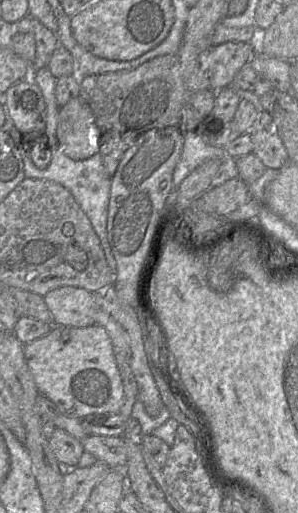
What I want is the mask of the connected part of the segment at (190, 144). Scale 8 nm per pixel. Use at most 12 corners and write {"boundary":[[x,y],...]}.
{"boundary":[[196,131],[184,132],[174,188],[199,165],[227,156]]}

